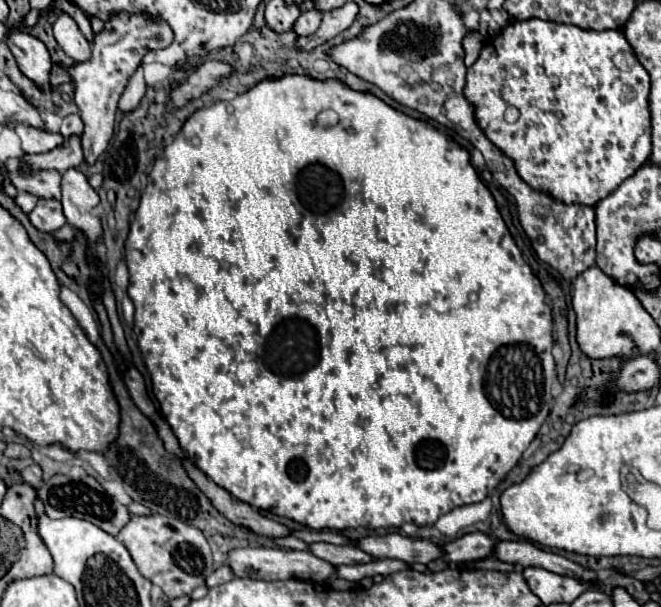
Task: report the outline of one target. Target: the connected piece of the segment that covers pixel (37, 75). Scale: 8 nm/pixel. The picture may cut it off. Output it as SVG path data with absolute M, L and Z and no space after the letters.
M14 29L6 37L6 43L8 43L12 55L16 57L16 63L22 73L40 87L48 85L52 63L50 63L50 55L48 55L48 49L44 43L36 37L32 37L30 33L18 31L18 29Z

